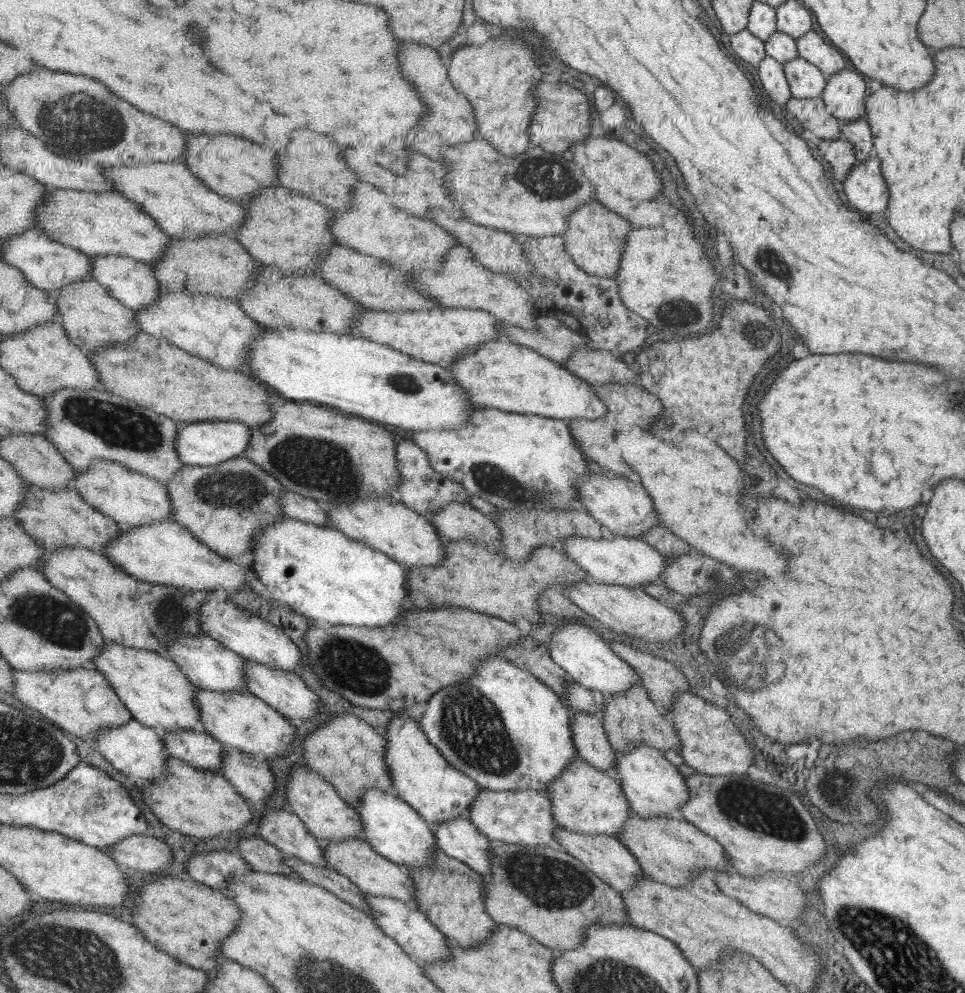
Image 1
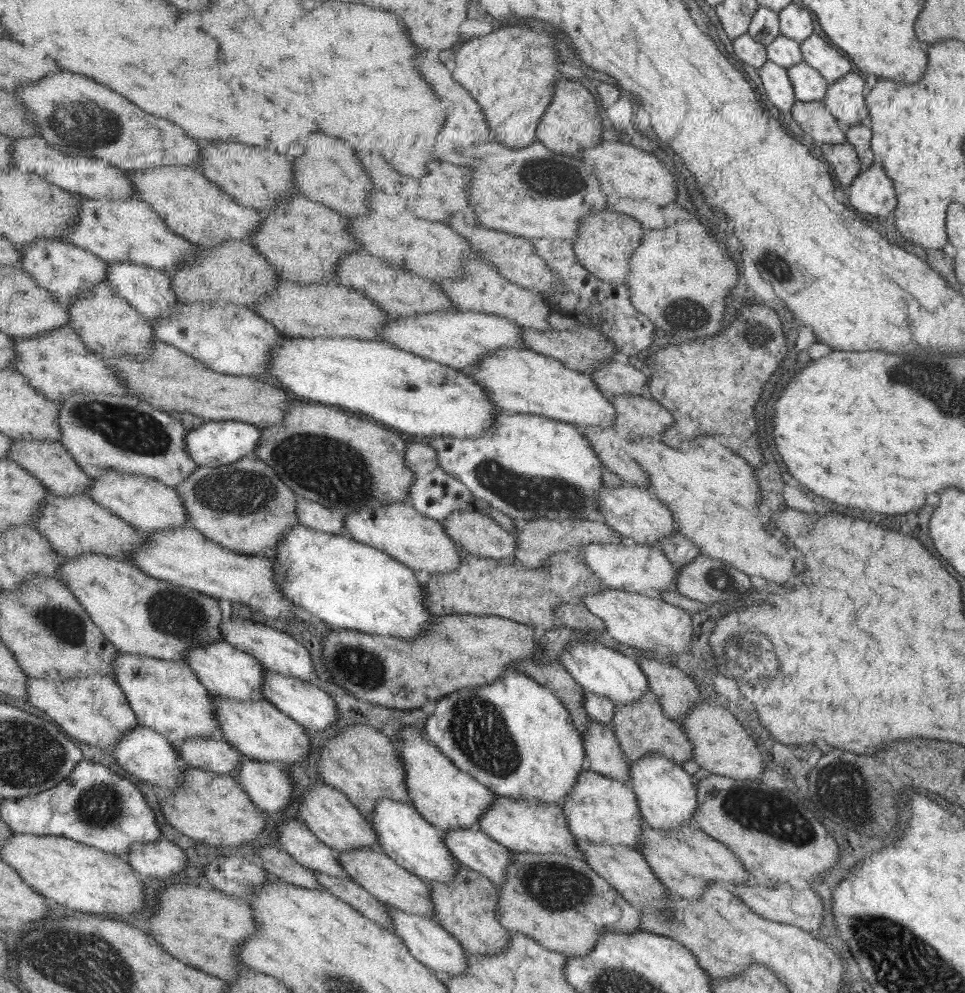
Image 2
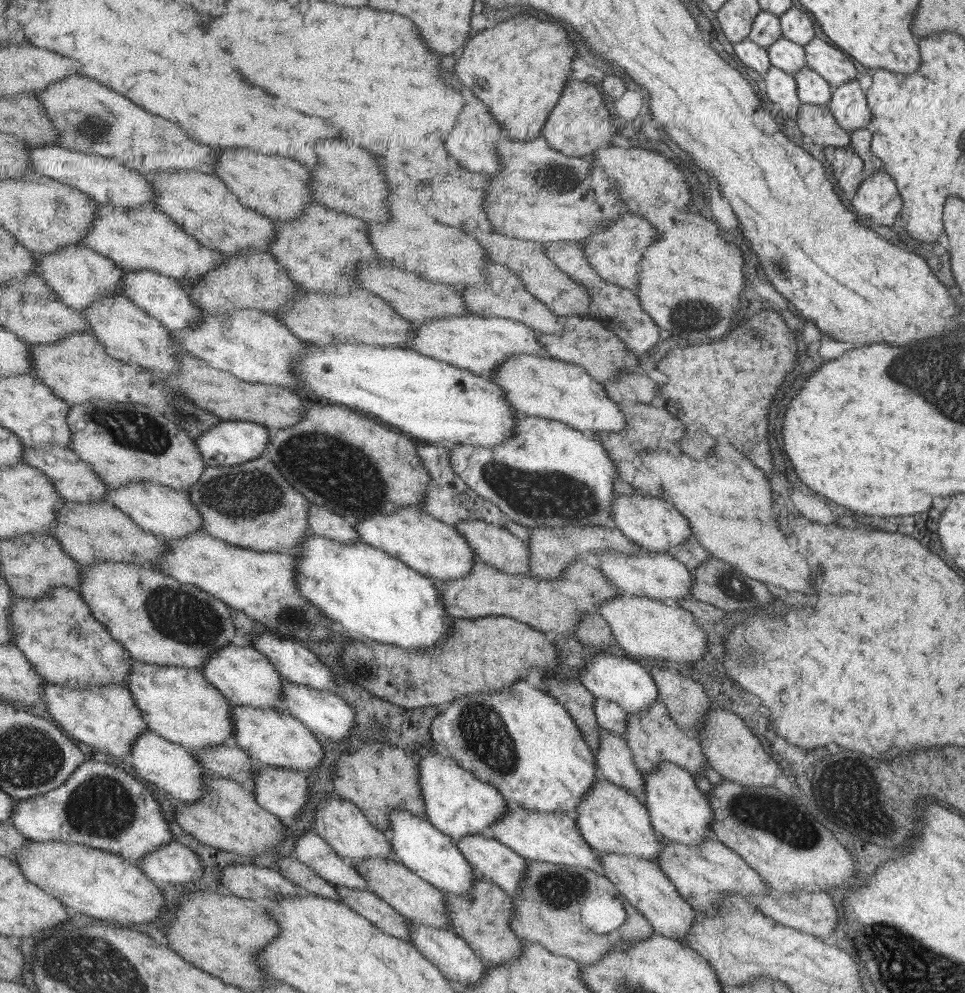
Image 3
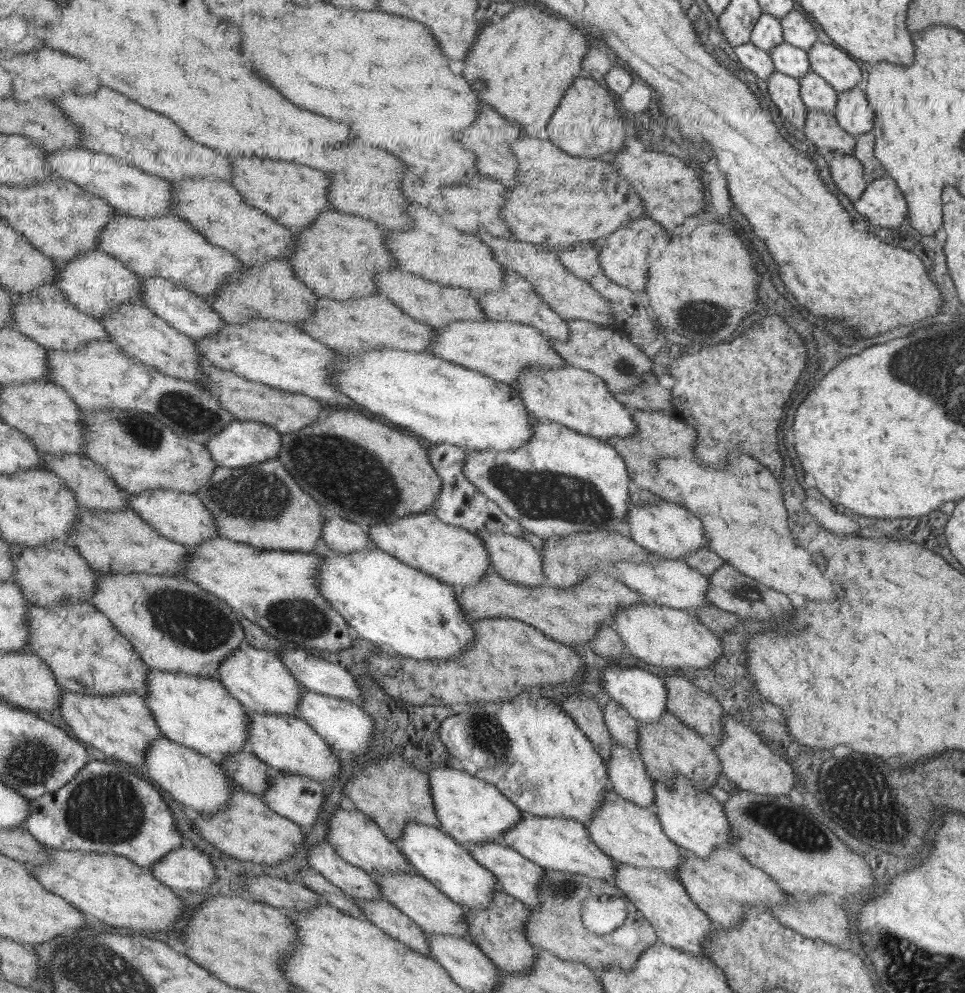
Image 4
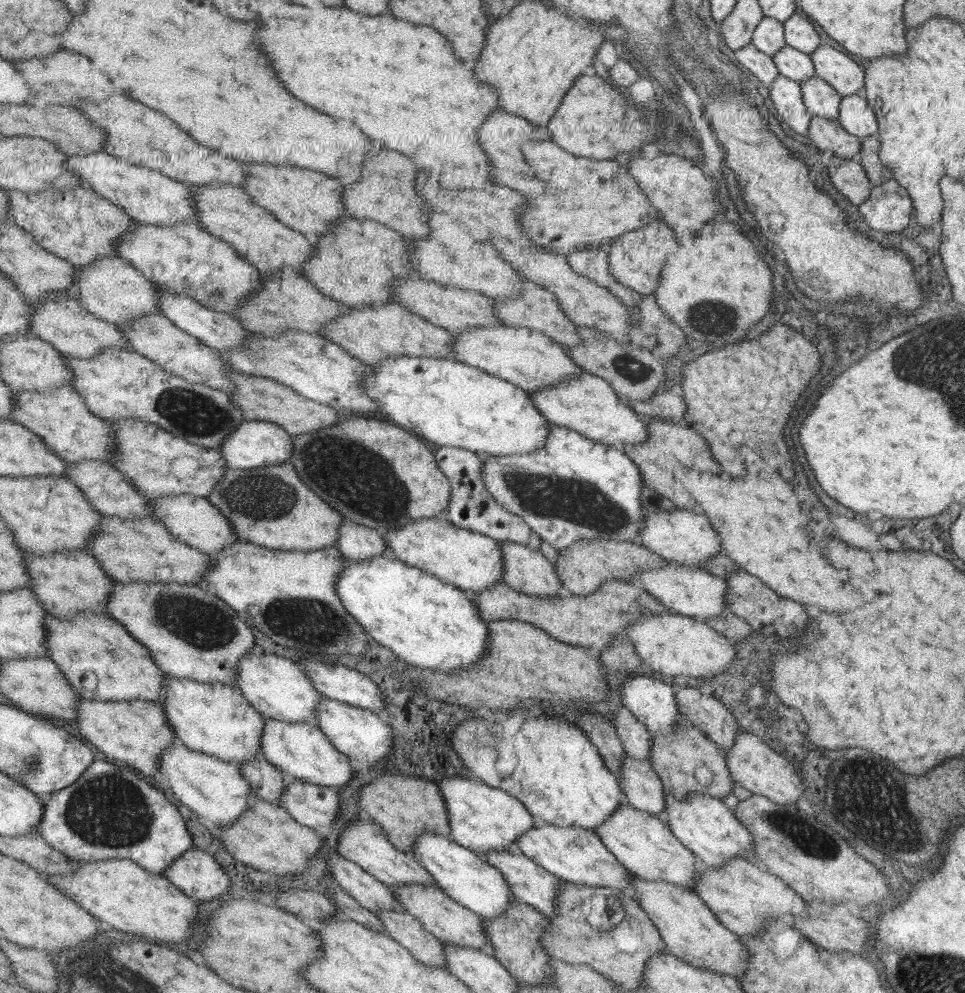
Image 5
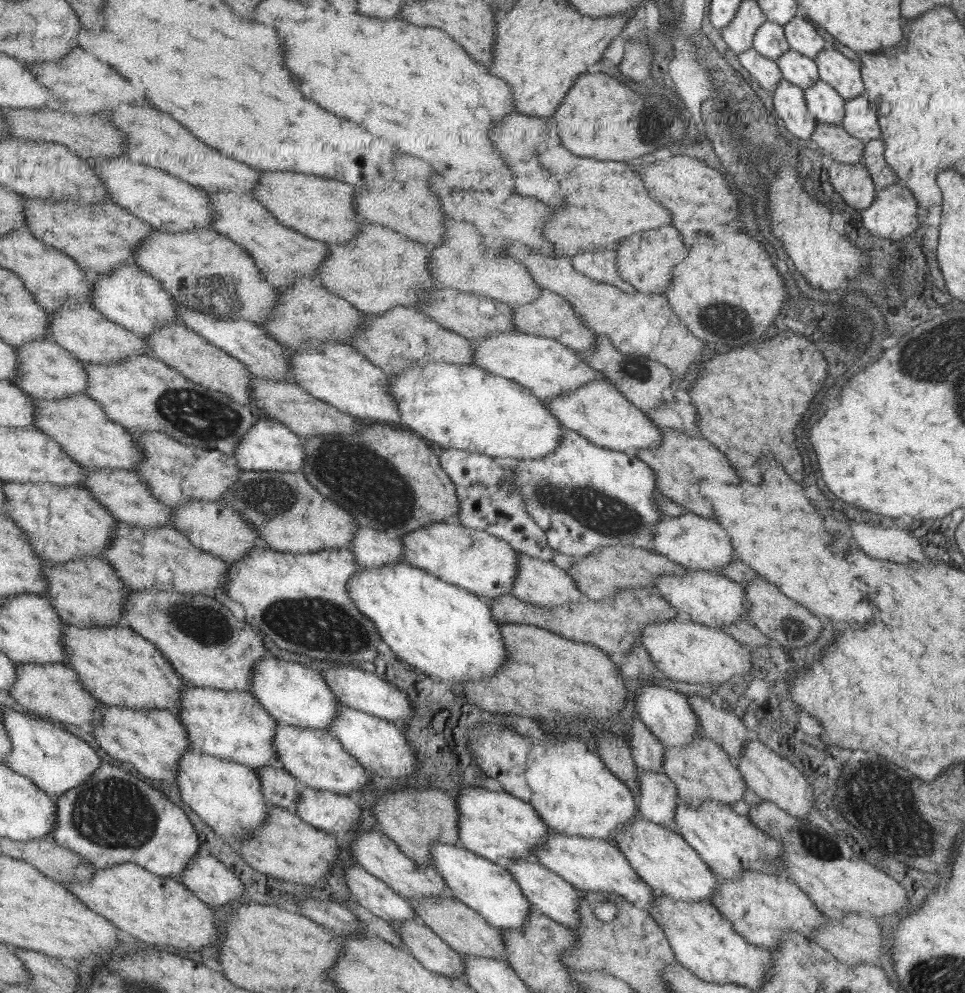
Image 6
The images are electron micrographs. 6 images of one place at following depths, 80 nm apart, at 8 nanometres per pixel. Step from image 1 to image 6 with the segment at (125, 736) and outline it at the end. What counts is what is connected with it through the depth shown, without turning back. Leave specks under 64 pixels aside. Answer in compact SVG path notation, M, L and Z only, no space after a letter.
M191 749L180 758L175 780L173 790L179 794L181 802L189 806L214 833L230 845L250 836L250 832L268 818L268 812L273 807L273 804L261 792L260 779L253 769L243 766L241 763L209 756L201 751Z

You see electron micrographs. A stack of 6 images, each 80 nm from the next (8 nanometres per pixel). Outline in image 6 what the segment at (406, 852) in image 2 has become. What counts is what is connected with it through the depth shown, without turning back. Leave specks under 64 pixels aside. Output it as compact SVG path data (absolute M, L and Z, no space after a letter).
M434 842L430 850L432 851L431 867L441 875L441 878L444 878L449 896L472 908L492 927L507 929L524 926L532 906L524 898L516 879L507 869L481 855L473 854L472 851L468 851L459 844Z

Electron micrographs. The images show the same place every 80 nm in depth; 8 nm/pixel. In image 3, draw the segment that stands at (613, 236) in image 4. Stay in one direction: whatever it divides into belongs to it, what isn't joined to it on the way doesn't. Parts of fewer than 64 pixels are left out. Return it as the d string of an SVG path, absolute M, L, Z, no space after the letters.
M622 214L608 226L598 226L593 234L583 240L584 251L588 256L592 269L601 275L607 282L617 283L617 286L629 287L631 290L638 288L637 269L641 265L646 248L654 244L657 230L653 224L639 214Z

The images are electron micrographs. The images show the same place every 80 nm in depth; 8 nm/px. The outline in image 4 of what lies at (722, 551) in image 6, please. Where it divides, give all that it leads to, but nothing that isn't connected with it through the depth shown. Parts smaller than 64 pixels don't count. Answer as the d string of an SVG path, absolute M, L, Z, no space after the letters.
M661 500L660 503L653 504L653 506L651 504L647 506L631 504L626 513L626 523L630 528L628 530L630 540L637 542L643 549L650 550L656 556L669 559L687 558L698 548L708 545L700 519L672 500Z

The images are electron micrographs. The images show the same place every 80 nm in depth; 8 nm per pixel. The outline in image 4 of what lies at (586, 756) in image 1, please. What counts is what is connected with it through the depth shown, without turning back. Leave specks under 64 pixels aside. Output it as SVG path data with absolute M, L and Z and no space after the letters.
M612 742L611 750L611 756L604 760L610 788L637 806L652 808L655 801L655 780L647 774L640 755L615 742Z

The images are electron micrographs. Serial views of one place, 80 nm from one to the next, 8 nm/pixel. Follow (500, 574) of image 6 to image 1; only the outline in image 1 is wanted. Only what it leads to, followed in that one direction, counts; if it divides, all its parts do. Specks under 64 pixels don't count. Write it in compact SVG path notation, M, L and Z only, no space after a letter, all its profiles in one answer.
M393 496L364 498L349 506L324 505L330 526L350 539L364 543L381 551L407 568L411 566L433 566L444 561L444 540L437 534L434 524L424 515L406 507Z

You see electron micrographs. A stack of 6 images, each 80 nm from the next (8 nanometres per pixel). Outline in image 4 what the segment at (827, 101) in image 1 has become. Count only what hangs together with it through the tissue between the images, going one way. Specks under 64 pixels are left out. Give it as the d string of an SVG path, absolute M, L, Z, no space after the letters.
M854 86L836 93L836 103L831 110L837 125L849 135L870 133L873 127L873 111L869 108L863 91Z

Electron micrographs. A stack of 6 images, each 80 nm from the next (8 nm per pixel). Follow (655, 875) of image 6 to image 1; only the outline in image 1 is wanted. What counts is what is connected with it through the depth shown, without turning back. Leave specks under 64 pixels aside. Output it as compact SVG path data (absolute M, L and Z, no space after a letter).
M576 755L576 758L548 784L545 796L552 804L552 814L557 826L595 836L604 834L615 837L624 828L631 808L620 784L593 768Z

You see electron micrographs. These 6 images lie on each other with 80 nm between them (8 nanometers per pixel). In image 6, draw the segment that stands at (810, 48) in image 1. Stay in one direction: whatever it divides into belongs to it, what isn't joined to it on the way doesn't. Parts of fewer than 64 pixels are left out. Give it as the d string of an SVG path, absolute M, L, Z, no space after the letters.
M829 45L821 49L813 60L818 70L818 79L828 84L841 98L851 100L863 94L860 65Z

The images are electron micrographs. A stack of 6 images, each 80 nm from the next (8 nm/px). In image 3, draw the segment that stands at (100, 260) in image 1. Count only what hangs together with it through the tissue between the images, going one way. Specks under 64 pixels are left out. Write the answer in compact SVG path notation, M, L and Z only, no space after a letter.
M123 269L122 283L124 288L121 294L125 295L132 303L141 307L149 316L159 319L169 330L190 328L200 322L202 316L201 306L197 306L188 295L187 289L178 279L161 275L148 269L127 271Z

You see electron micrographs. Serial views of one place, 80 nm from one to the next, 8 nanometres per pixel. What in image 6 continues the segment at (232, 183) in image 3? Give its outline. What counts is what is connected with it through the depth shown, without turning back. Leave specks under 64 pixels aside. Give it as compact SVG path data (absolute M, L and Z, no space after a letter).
M263 171L259 174L260 180L251 195L276 217L277 222L326 244L343 244L356 235L362 219L352 204L356 190L350 183L301 172Z

